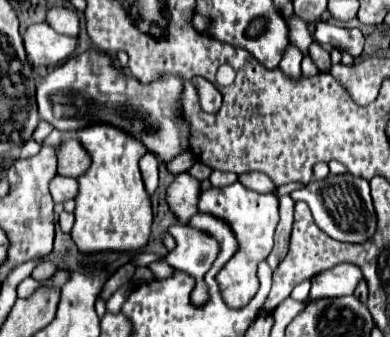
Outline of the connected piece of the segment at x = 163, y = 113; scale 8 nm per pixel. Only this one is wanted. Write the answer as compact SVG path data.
M88 50L80 56L68 58L62 66L58 66L58 68L50 70L46 76L42 76L36 86L36 100L38 100L40 120L50 122L54 128L58 128L62 132L80 130L94 122L106 122L106 124L112 124L112 126L118 126L118 128L130 132L132 136L142 140L150 152L160 154L160 158L164 162L170 162L176 154L188 150L188 126L178 114L180 90L182 90L182 82L174 76L170 76L170 78L164 76L160 82L144 86L132 76L126 78L126 76L118 74L110 64L108 54L104 54L100 50Z

